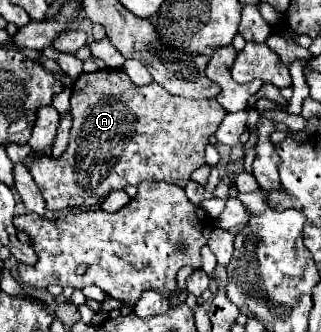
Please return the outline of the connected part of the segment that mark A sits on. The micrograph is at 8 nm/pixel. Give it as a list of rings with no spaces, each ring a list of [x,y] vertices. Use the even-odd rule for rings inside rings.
[[[103,68],[91,74],[81,74],[73,82],[71,114],[75,114],[75,124],[71,128],[71,140],[65,156],[59,160],[51,156],[37,156],[33,166],[29,166],[43,194],[47,210],[93,208],[99,206],[109,192],[125,190],[129,184],[139,186],[145,180],[169,182],[185,188],[189,174],[205,164],[205,146],[209,144],[209,136],[217,132],[227,112],[217,106],[217,100],[173,96],[155,82],[147,86],[135,86],[123,70]]]

